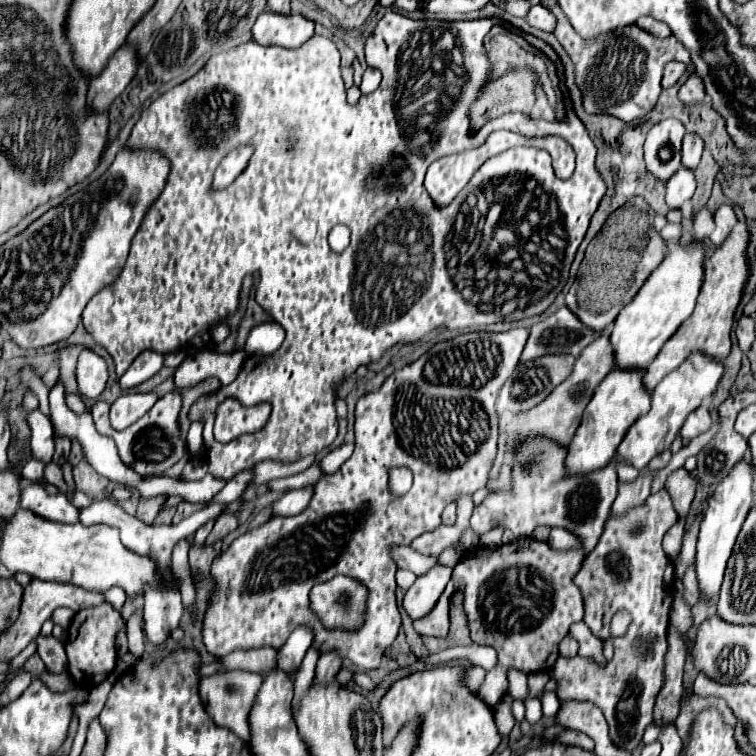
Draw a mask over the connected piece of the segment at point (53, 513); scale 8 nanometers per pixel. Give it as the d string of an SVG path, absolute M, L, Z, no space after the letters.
M30 483L22 489L20 505L50 521L78 523L78 509L66 499L66 495L48 495L38 483Z

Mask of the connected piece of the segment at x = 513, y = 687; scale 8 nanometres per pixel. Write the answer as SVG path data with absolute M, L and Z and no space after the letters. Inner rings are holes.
M510 667L508 669L508 681L510 681L510 695L518 701L526 701L526 693L528 693L528 687L526 687L526 679L524 679L524 673Z

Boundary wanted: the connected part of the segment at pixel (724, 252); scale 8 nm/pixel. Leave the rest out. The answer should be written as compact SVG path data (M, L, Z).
M732 233L720 247L714 249L714 253L704 261L704 281L702 289L696 301L694 313L686 319L686 325L666 341L662 347L662 353L650 363L650 369L644 373L644 387L652 393L652 389L666 377L670 371L674 371L682 361L694 353L704 351L708 357L714 357L718 361L726 359L730 353L730 331L732 331L732 319L734 311L740 303L742 287L748 277L748 265L746 265L746 245L748 245L748 233Z

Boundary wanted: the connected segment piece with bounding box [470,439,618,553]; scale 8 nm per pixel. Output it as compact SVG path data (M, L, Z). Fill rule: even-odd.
M526 441L516 455L516 487L514 493L490 493L478 507L474 507L470 527L476 535L484 535L490 529L502 525L514 531L516 537L530 537L536 525L564 527L574 531L582 539L584 553L590 553L604 529L610 515L610 507L618 491L616 461L610 461L604 469L582 475L564 477L566 449L552 441Z

